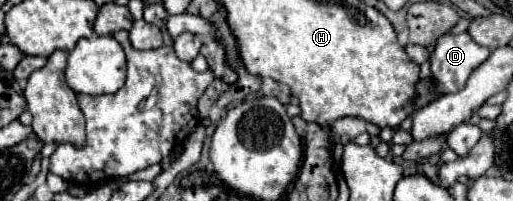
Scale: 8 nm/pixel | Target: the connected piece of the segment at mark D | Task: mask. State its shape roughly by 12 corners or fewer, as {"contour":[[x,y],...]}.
{"contour":[[445,33],[431,53],[437,93],[455,93],[487,57],[471,35]]}

